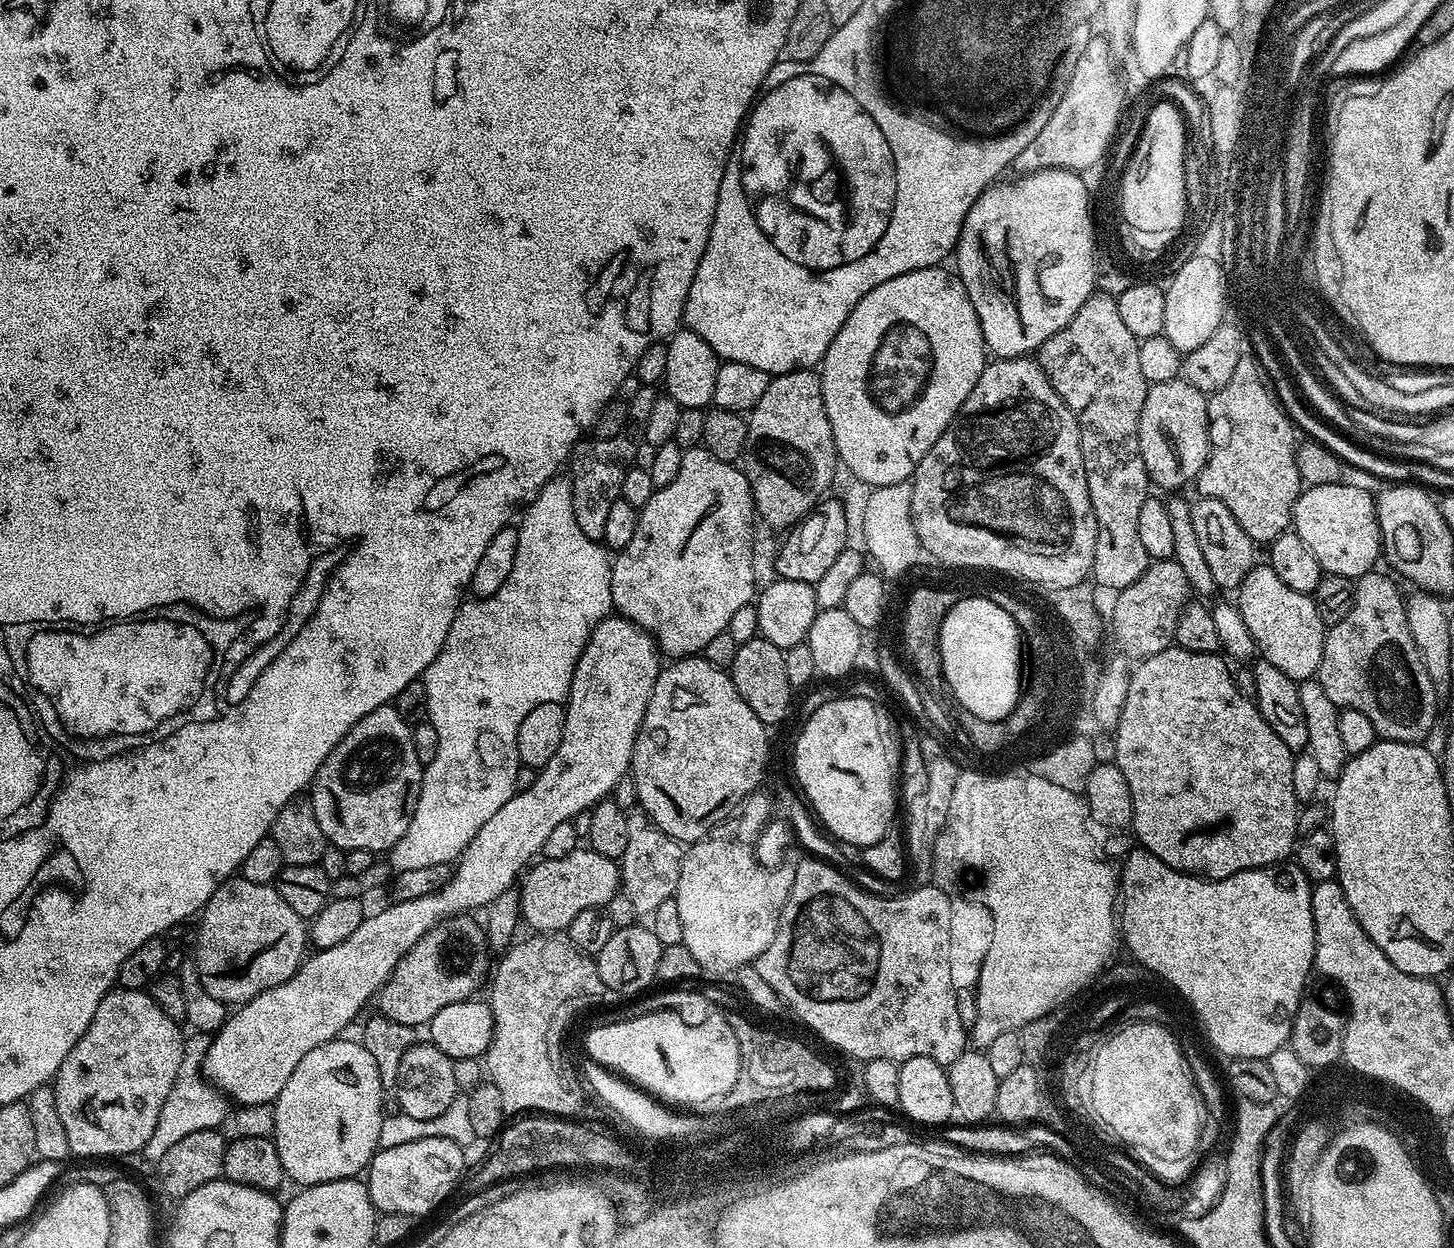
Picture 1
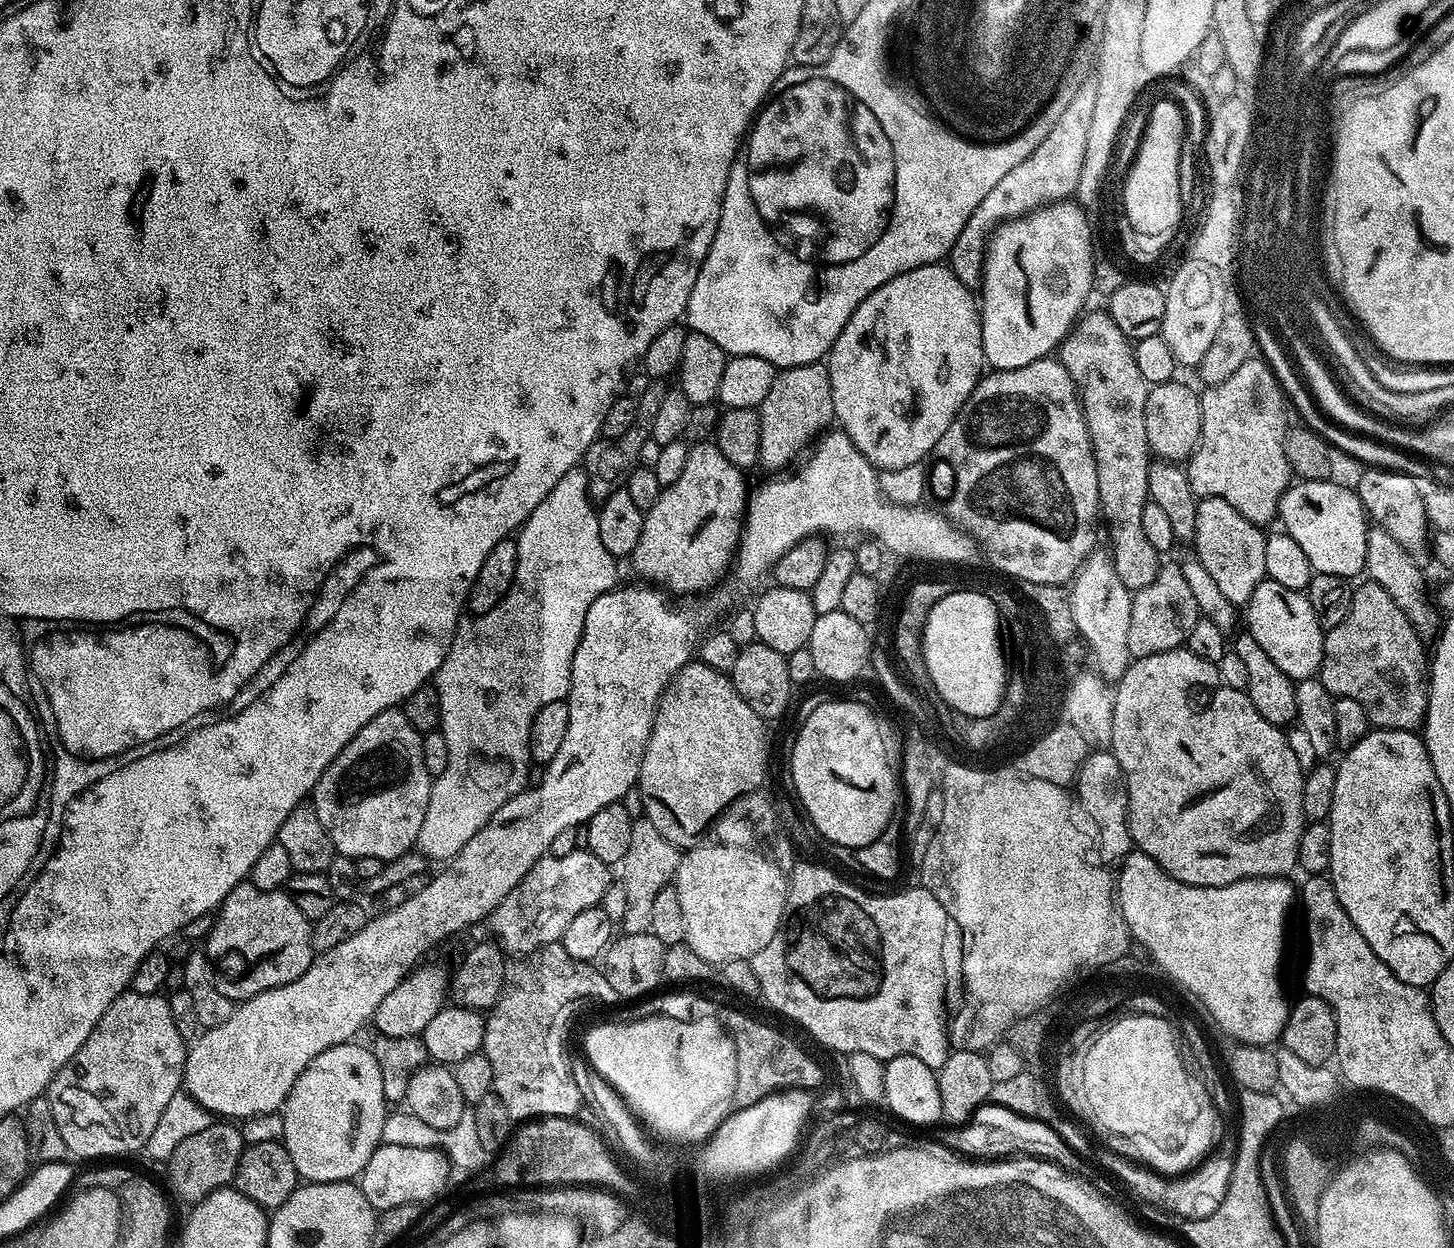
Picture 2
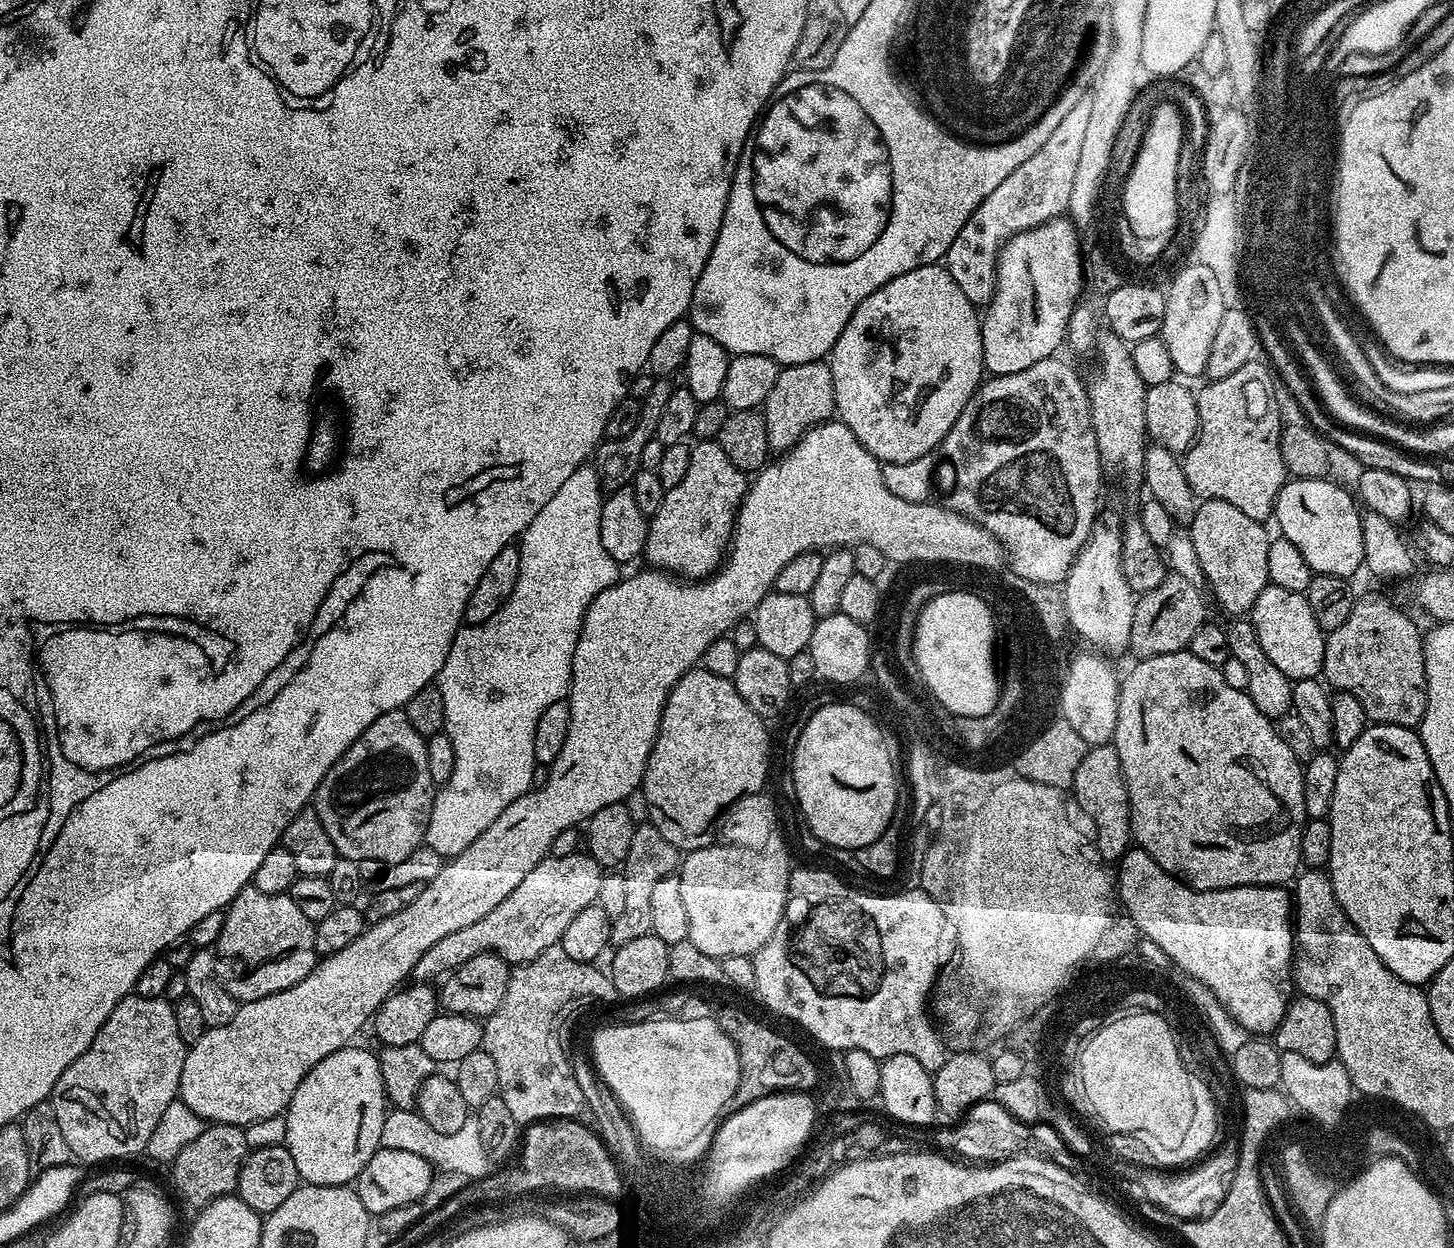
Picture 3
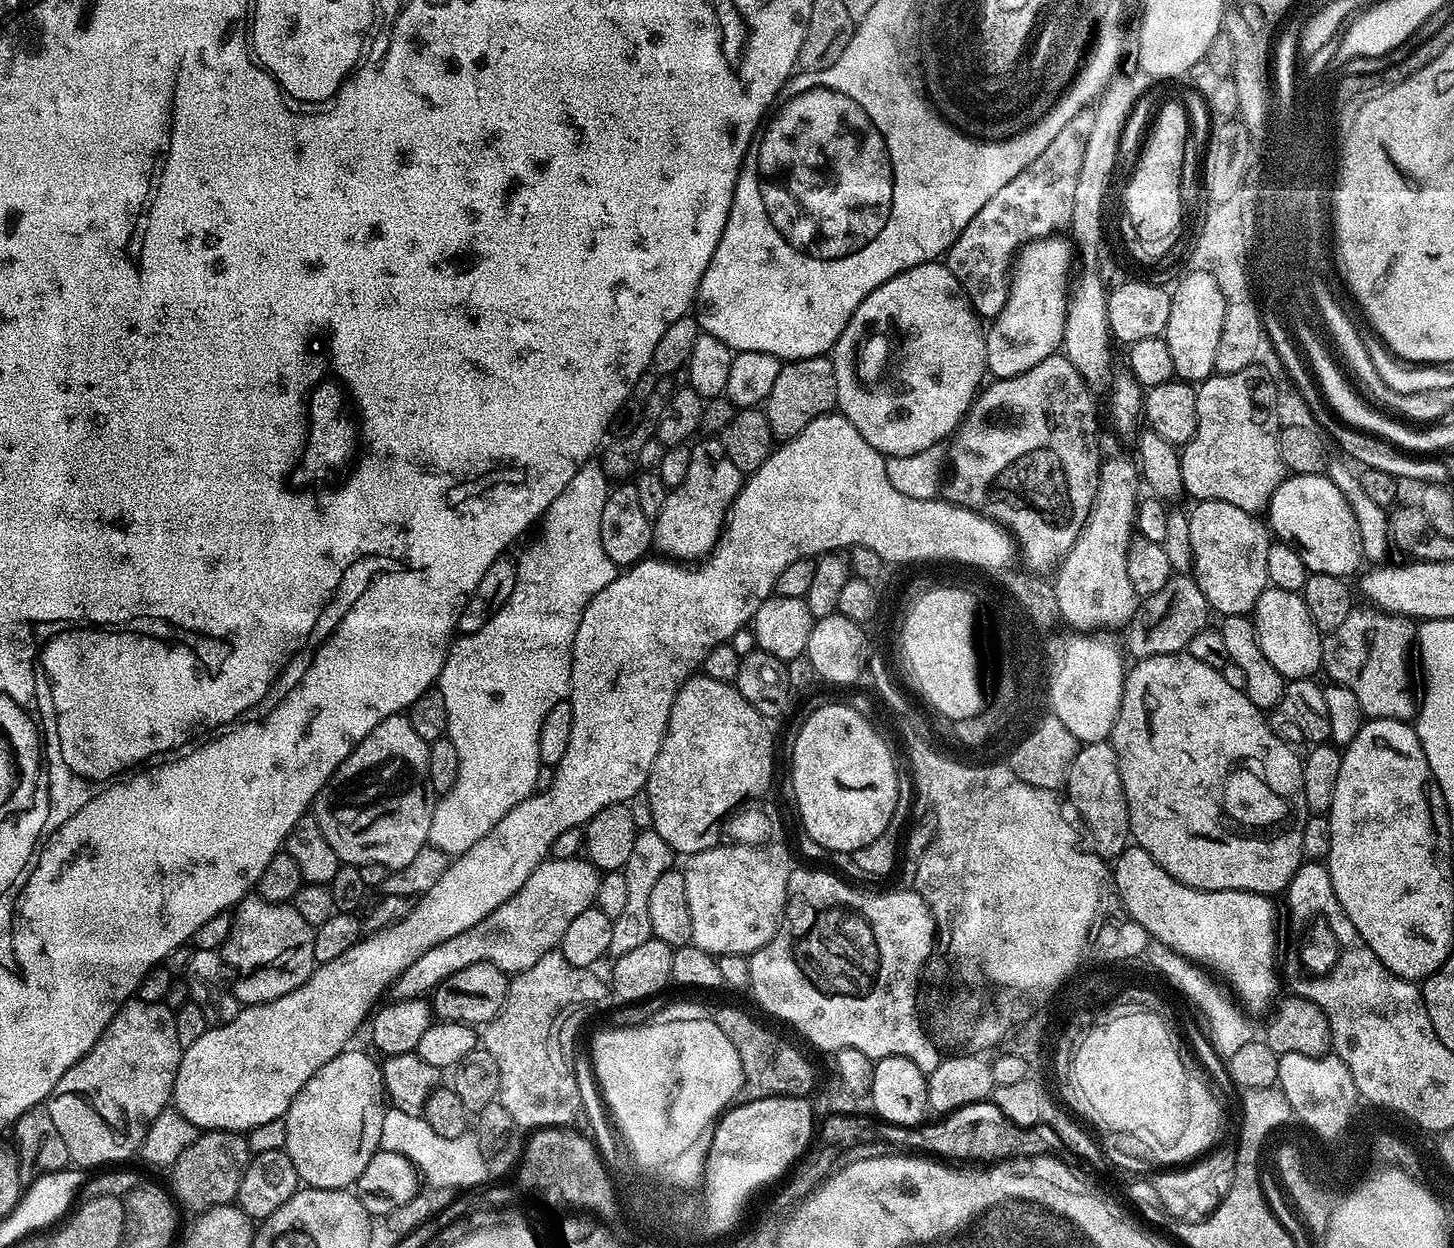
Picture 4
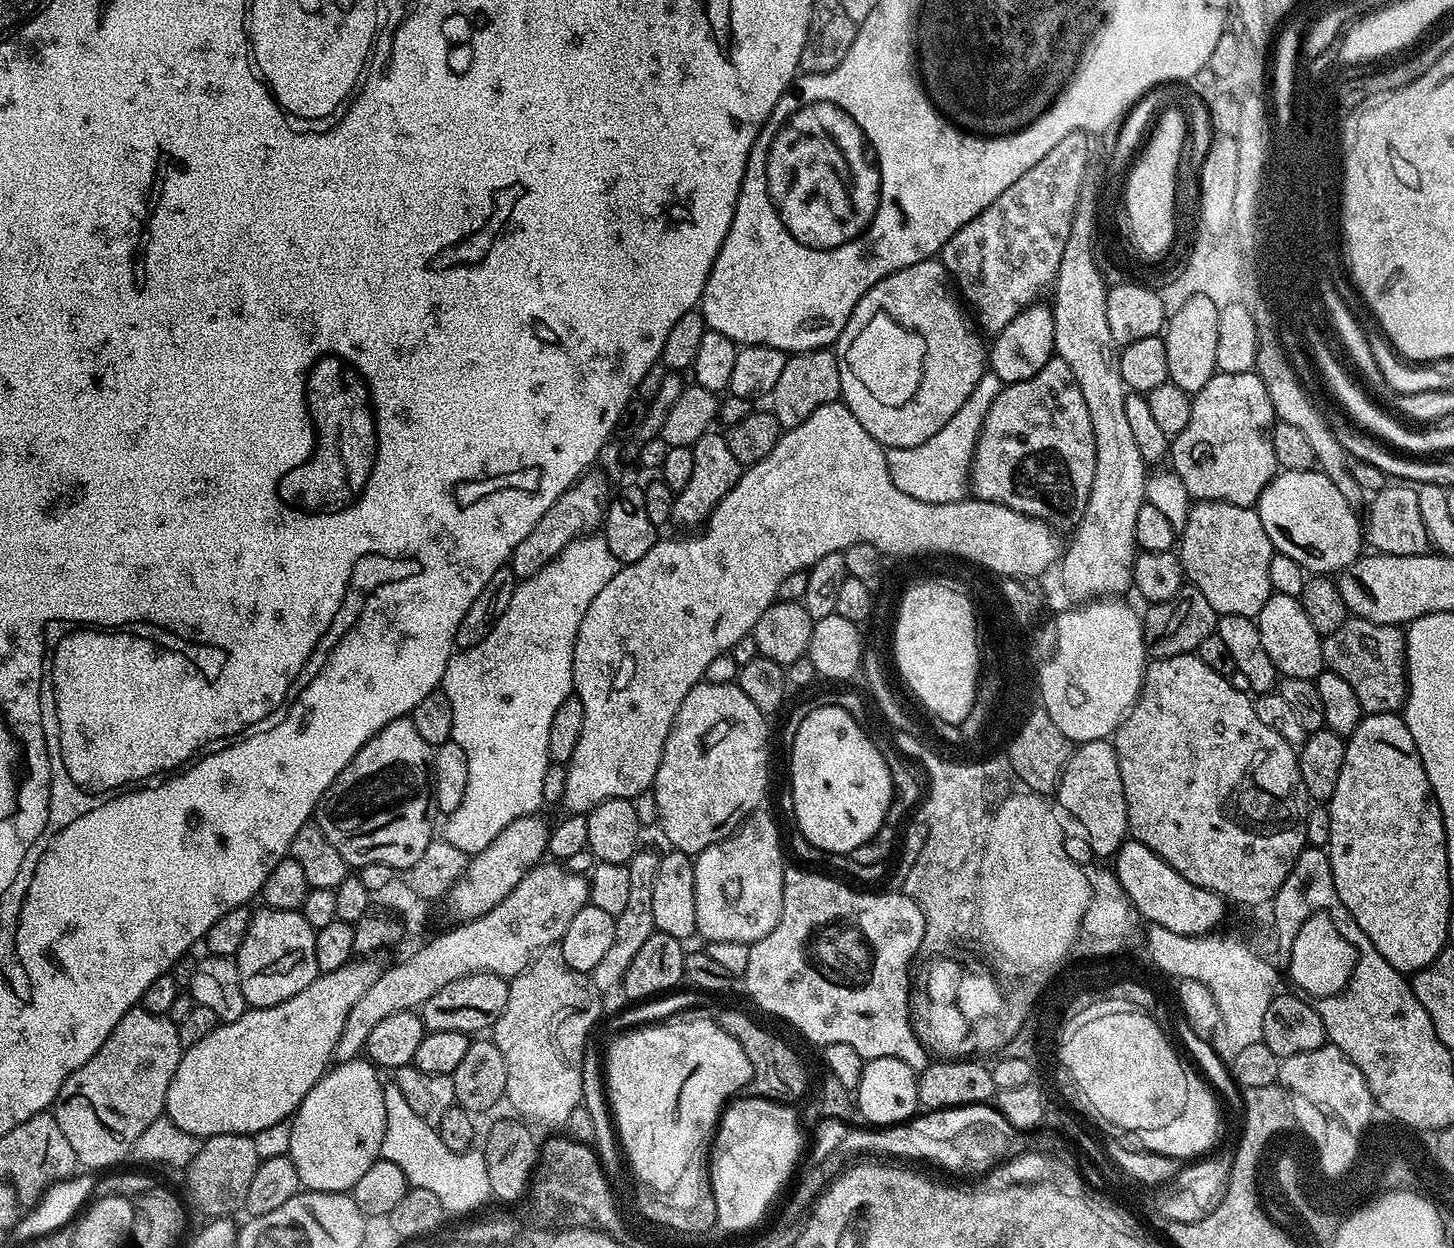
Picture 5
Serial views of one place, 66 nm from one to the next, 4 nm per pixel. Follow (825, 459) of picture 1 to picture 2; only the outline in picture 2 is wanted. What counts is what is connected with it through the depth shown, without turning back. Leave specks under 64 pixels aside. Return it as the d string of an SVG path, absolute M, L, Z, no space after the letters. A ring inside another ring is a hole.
M827 363L803 364L777 371L774 386L770 386L770 394L766 394L758 411L760 414L758 464L761 469L764 467L776 472L779 468L786 467L808 443L811 445L829 427L828 423L830 425L833 423L834 402L830 394Z

